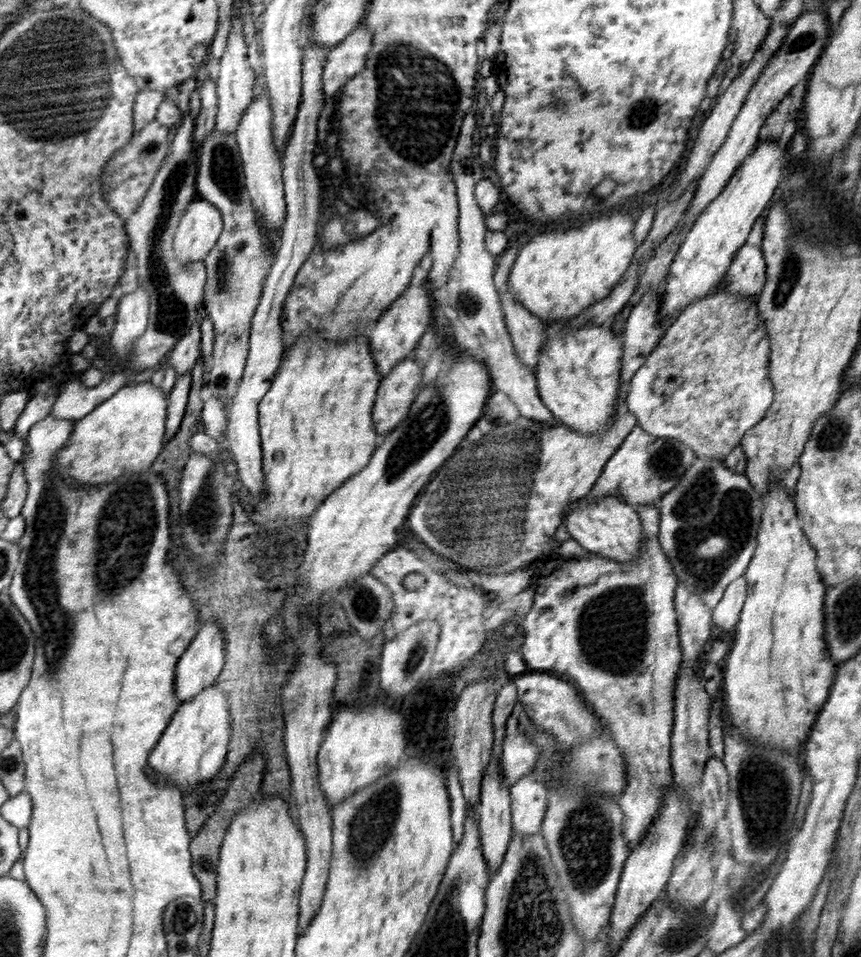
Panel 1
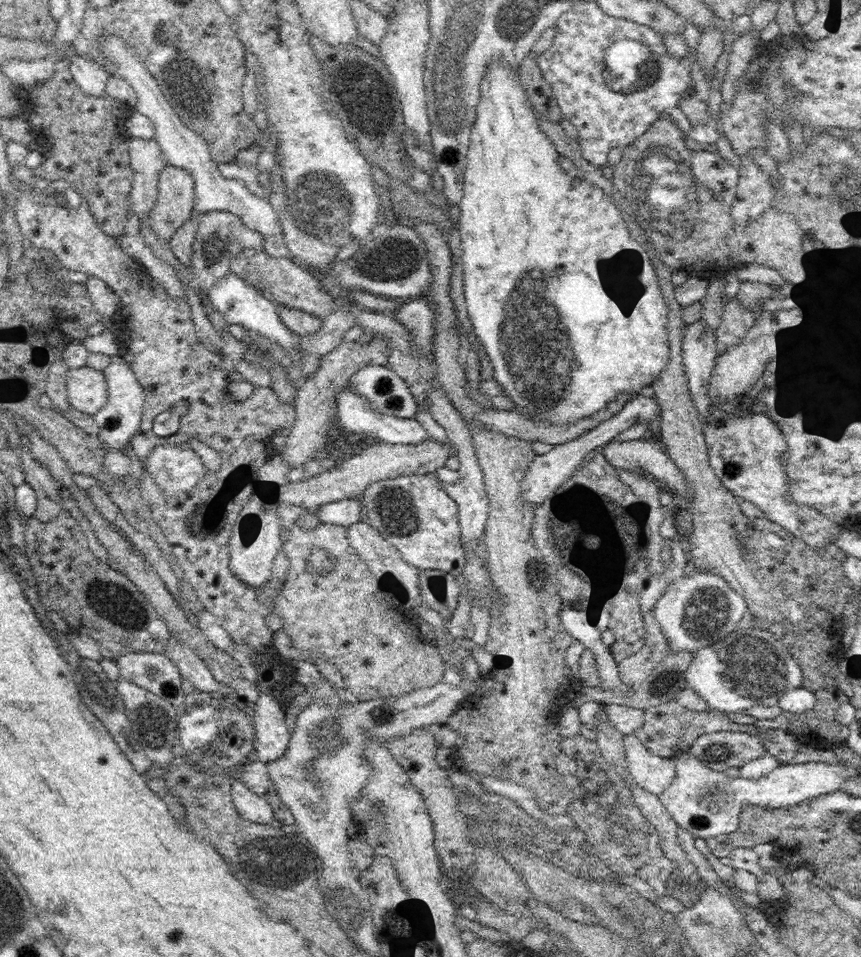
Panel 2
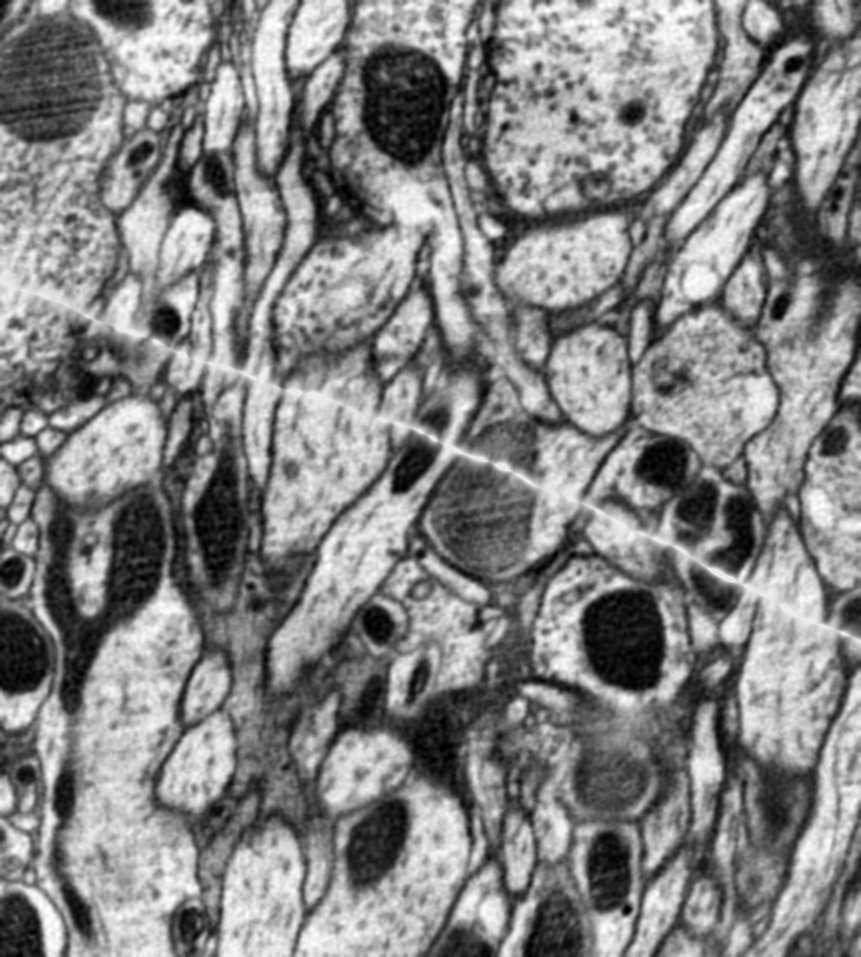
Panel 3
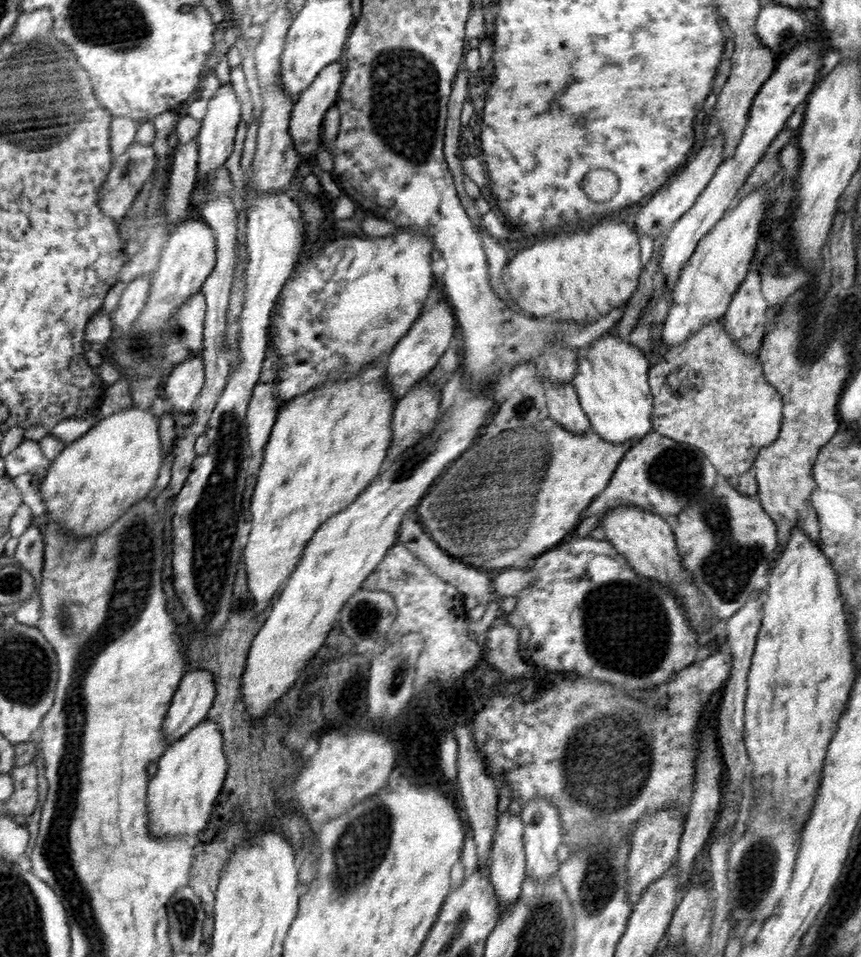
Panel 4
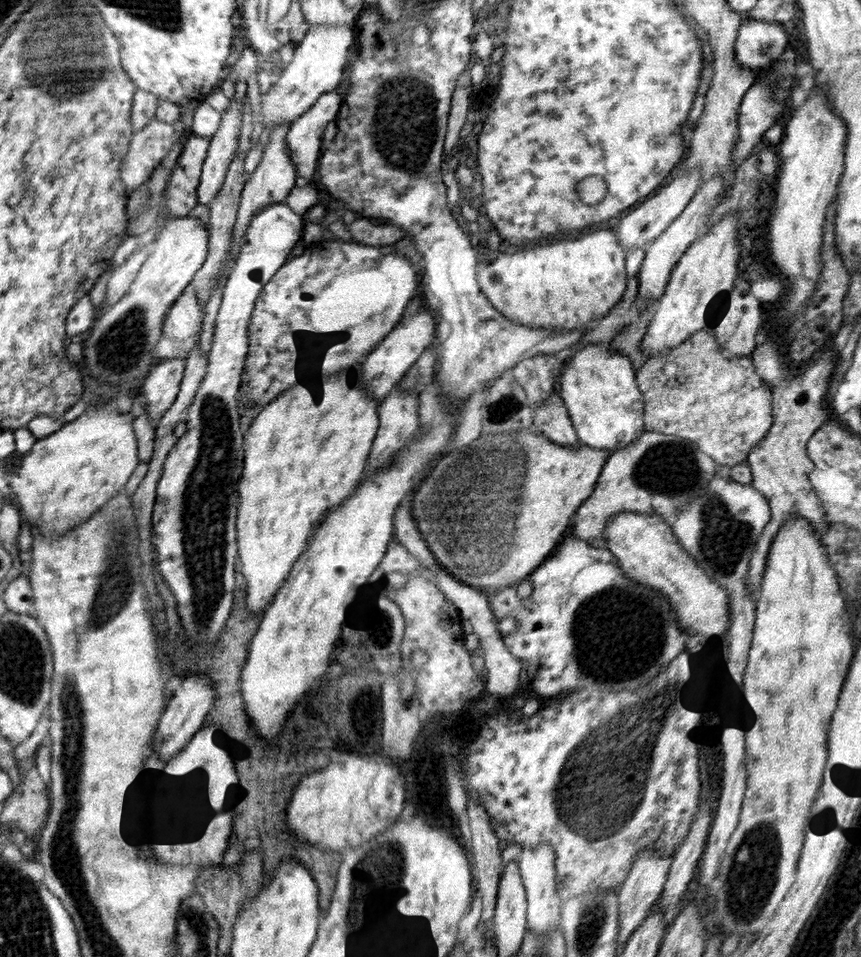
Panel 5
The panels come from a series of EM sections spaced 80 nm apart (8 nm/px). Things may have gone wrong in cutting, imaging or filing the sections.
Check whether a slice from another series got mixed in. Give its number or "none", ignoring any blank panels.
2

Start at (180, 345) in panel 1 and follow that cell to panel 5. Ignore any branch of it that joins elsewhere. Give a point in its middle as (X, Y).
(161, 389)

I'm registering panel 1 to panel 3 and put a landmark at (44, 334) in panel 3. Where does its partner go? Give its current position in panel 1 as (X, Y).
(51, 329)

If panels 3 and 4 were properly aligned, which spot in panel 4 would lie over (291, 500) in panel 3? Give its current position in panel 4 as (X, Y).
(282, 498)

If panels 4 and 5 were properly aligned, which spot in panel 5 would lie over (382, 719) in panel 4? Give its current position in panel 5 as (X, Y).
(395, 736)

